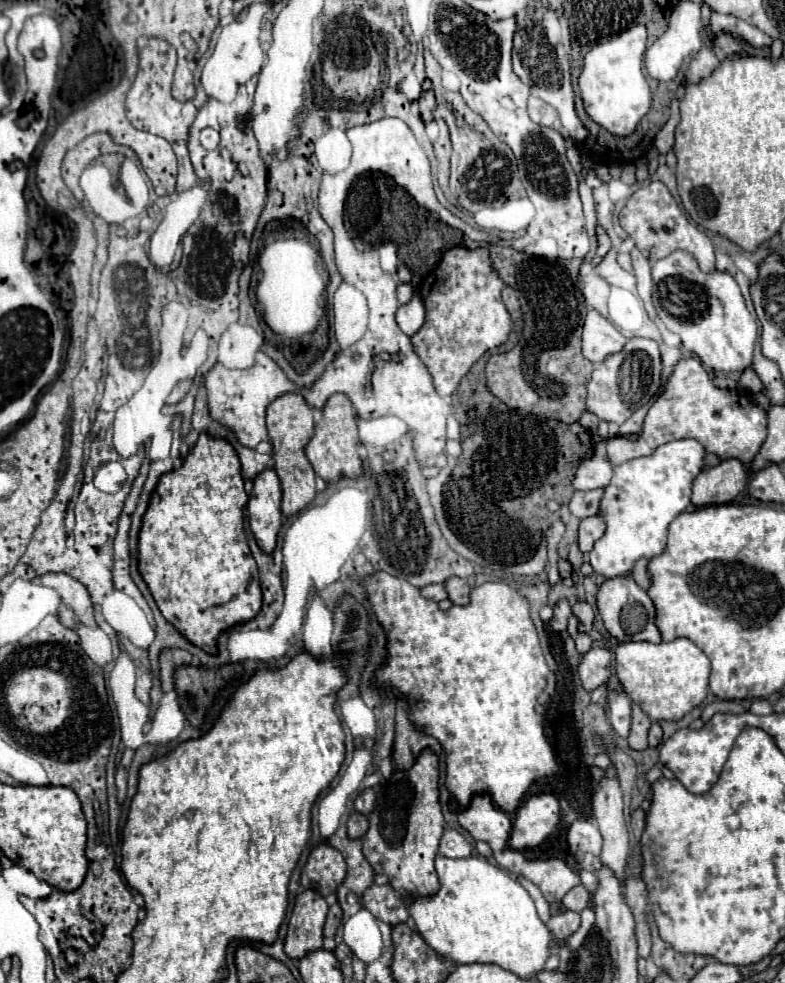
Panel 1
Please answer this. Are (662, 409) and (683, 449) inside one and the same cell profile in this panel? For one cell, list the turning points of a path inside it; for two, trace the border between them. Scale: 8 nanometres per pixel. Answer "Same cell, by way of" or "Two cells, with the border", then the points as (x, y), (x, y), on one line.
Two cells, with the border (614, 466), (638, 459), (639, 457), (651, 455), (657, 447), (665, 443), (686, 438), (700, 441), (708, 453)

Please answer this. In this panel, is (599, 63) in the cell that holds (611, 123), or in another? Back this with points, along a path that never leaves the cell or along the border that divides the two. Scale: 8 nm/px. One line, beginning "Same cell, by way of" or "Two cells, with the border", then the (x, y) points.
Same cell, by way of (618, 91)

